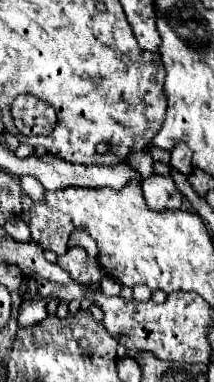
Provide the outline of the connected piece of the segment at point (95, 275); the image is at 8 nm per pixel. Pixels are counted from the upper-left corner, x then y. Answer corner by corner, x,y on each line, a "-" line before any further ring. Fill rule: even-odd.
74,246
66,254
58,256
58,266
68,270
72,274
72,278
76,278
78,282
84,282
88,286
98,286
104,278
100,260
88,258
86,250
80,246

